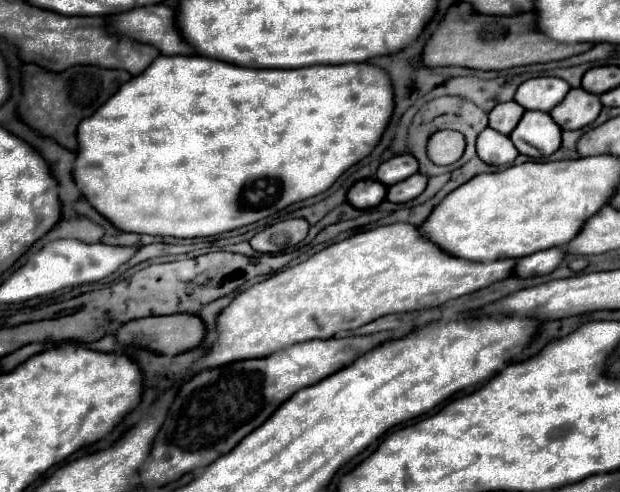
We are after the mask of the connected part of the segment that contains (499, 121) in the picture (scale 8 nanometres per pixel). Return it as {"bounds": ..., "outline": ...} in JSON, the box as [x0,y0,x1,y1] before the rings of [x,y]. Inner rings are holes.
{"bounds":[489,102,523,134],"outline":[[[503,102],[497,104],[491,112],[489,112],[489,128],[501,132],[501,134],[511,134],[513,128],[519,124],[521,116],[523,116],[523,106],[515,104],[515,102]]]}

